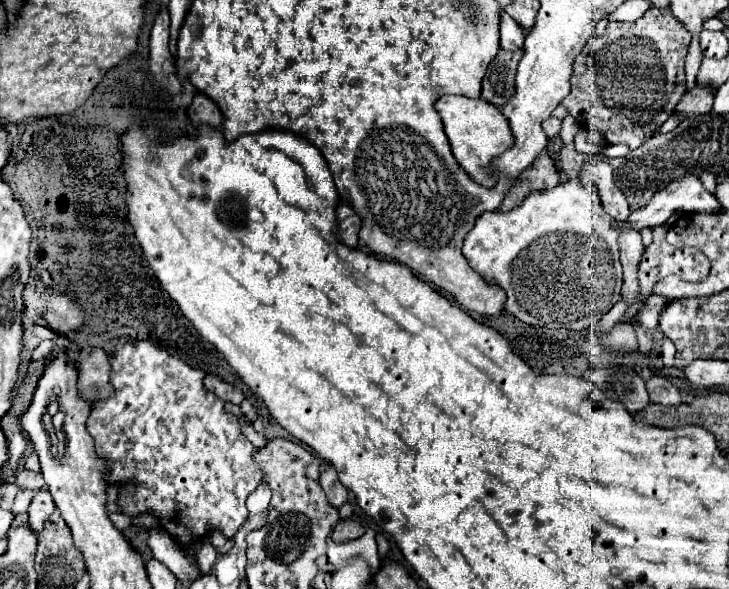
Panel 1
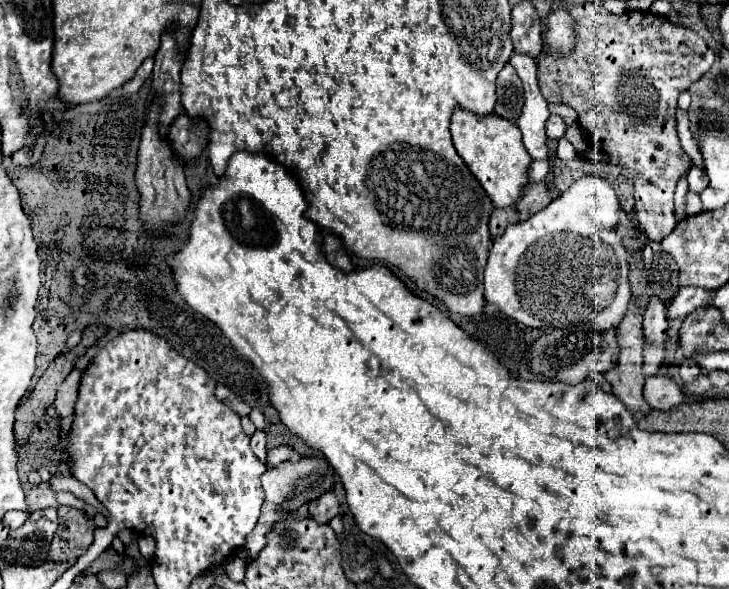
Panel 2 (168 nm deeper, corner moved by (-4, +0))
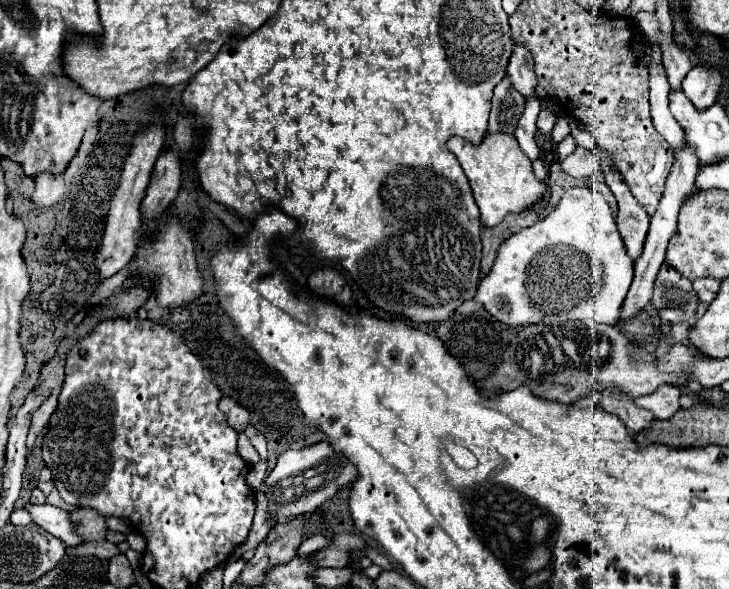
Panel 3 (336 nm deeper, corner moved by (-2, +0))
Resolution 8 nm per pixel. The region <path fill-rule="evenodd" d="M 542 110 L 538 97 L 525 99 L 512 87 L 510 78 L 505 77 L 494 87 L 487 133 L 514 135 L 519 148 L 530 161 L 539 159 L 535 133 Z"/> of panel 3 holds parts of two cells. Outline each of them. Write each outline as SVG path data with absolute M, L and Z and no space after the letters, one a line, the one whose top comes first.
M503 78L494 87L487 133L513 135L525 110L527 99L512 87L510 78Z
M538 97L527 99L525 110L518 121L518 127L513 133L519 148L528 156L530 161L539 159L539 148L535 141L535 133L538 115L542 110L541 101Z

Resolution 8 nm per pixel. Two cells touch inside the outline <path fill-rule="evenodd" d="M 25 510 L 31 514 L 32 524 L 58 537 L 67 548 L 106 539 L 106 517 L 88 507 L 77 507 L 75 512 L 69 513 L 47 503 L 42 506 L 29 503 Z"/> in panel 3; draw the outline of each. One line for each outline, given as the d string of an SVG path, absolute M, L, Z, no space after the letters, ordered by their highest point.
M29 503L25 510L31 514L32 524L58 537L67 548L76 548L87 543L83 534L77 531L76 525L70 520L69 512L47 503L42 506Z
M77 507L77 510L69 515L77 531L83 534L85 540L98 542L106 539L106 532L108 532L106 517L98 511L88 507Z

